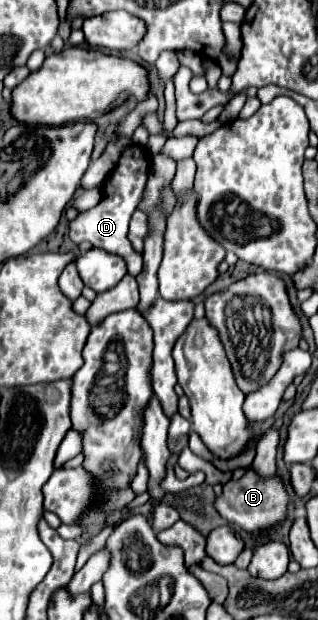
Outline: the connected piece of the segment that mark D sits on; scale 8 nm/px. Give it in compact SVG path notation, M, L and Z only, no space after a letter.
M139 144L127 146L123 150L115 170L103 182L103 188L101 188L103 198L101 198L101 202L95 208L91 208L91 210L81 212L69 224L69 236L71 236L71 240L75 244L81 244L81 242L87 240L95 248L103 248L103 250L107 250L111 254L119 254L121 258L125 258L131 276L137 276L141 272L143 260L133 250L129 238L127 238L127 226L129 226L129 220L131 220L133 212L137 210L137 206L143 200L143 192L145 192L145 186L147 186L147 180L149 180L149 172L151 172L151 154Z

